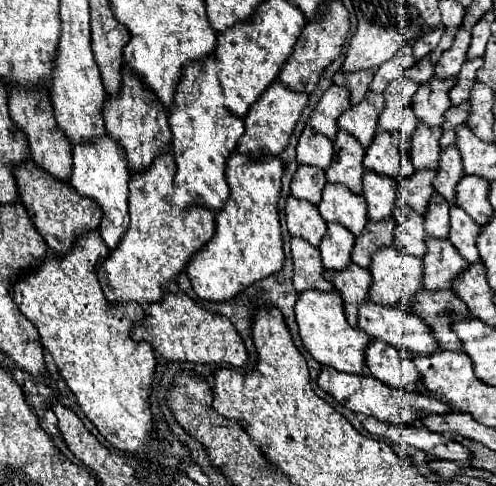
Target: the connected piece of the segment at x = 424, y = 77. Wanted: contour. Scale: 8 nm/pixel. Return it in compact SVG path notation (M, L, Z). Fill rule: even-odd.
M435 49L433 53L429 53L429 55L425 55L421 61L417 61L417 63L413 65L413 69L407 69L405 75L407 75L409 79L417 81L419 85L429 83L431 77L433 77L433 71L435 71L435 65L437 65L439 57L441 57L441 49Z

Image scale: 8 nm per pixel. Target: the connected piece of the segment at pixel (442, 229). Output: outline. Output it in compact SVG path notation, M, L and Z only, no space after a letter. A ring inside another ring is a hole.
M433 193L429 201L429 209L425 213L425 231L435 239L449 237L449 203L439 193Z

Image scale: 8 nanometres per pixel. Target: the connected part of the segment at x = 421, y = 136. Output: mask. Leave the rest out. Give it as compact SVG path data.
M417 125L411 139L411 163L415 169L437 169L439 163L439 139L443 129L431 129L427 125Z

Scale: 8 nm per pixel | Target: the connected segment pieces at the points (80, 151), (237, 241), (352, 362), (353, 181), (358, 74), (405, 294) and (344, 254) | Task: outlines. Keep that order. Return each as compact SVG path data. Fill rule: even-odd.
M109 135L97 139L97 143L93 143L93 145L75 145L73 147L71 185L75 187L75 191L81 197L93 199L101 207L103 219L99 225L99 233L109 249L115 249L119 245L121 237L125 235L125 231L129 227L129 213L127 213L129 177L131 177L131 173L129 173L129 167L125 165L125 155L123 155L121 147Z
M233 153L227 161L227 183L231 195L227 205L217 213L217 233L187 265L187 275L199 299L227 301L249 285L277 273L285 265L283 237L279 223L279 197L281 197L283 163L279 157L247 157Z
M307 291L301 293L295 303L295 319L299 325L299 335L307 351L327 367L333 367L337 371L363 375L365 371L365 351L371 339L365 331L353 329L345 321L345 307L341 301L341 295L337 291L321 293L321 291Z
M339 131L335 139L335 159L331 167L325 171L325 177L329 183L341 183L345 185L351 193L361 193L363 185L363 157L365 157L365 147L359 145L349 133Z
M355 71L355 73L345 73L345 87L349 89L349 93L351 93L351 97L349 97L349 101L351 101L351 105L357 105L357 103L361 103L363 99L365 99L365 95L367 95L367 91L369 91L369 83L371 83L371 79L373 79L373 71Z
M395 245L379 249L373 255L373 265L369 267L371 277L373 277L373 285L369 291L369 301L375 305L401 305L403 309L409 309L409 303L413 303L413 297L423 289L421 281L423 281L423 261L401 253L401 249L397 249Z
M327 223L327 235L319 245L323 265L329 271L341 271L351 265L351 249L355 245L353 233L343 225Z

